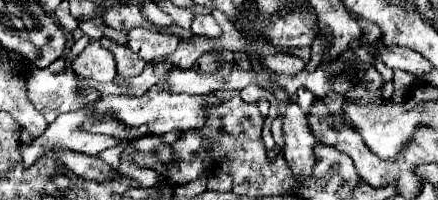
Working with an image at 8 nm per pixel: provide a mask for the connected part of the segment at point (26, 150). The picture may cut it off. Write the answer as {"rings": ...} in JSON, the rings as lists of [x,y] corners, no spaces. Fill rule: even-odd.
{"rings":[[[87,109],[83,111],[71,111],[59,115],[49,127],[47,133],[43,133],[39,139],[33,139],[31,145],[21,145],[21,155],[25,165],[33,165],[43,151],[51,151],[57,147],[67,147],[85,155],[99,155],[101,151],[121,143],[115,137],[107,135],[95,135],[89,131],[81,131],[79,125],[83,121],[83,115],[87,115]]]}

